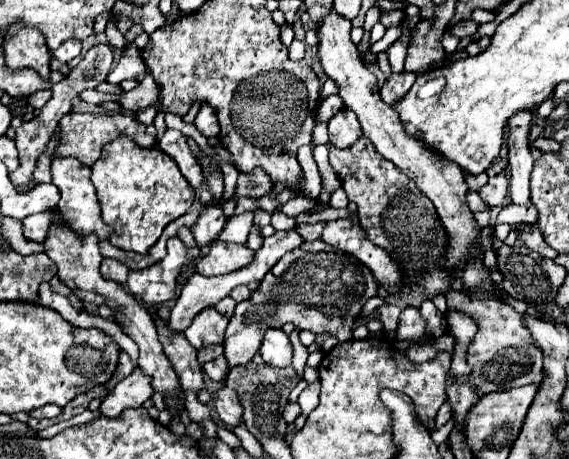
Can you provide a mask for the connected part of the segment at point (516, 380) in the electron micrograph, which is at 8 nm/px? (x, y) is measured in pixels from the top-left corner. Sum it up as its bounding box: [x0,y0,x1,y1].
[447,289,543,395]

